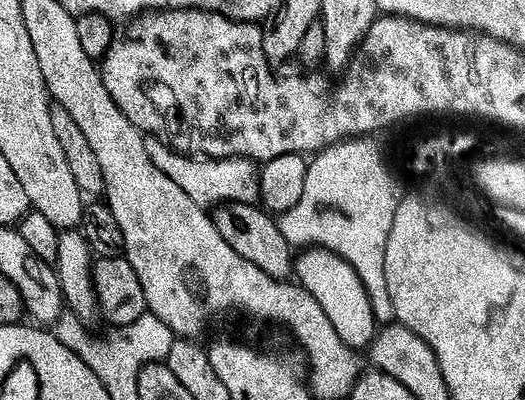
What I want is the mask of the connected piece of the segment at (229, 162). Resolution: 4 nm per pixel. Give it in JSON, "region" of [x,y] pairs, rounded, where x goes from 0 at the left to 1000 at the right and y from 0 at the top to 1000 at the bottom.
{"region":[[[274,343],[274,370],[282,370],[282,390],[312,440],[335,450],[366,500],[373,500],[387,520],[406,518],[425,505],[484,505],[493,493],[493,418],[474,395],[394,395],[364,390],[326,370],[307,343]]]}

